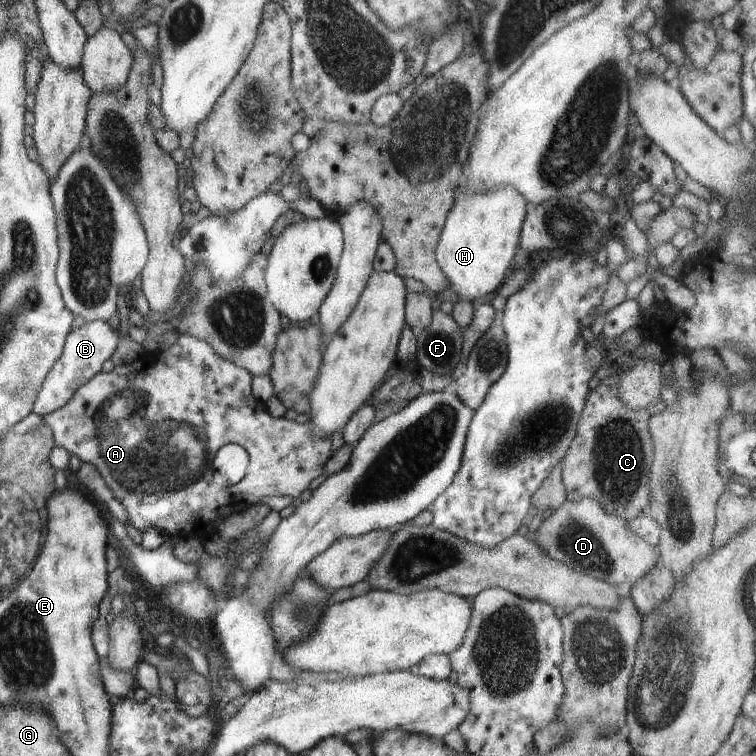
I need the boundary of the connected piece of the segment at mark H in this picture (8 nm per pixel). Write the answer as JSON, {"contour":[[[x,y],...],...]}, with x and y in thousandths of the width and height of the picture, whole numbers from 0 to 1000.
{"contour":[[[608,243],[575,332],[575,344],[593,381],[597,380],[608,397],[631,402],[657,389],[672,368],[669,357],[676,354],[681,340],[696,272],[696,265],[675,245],[643,255],[622,255]]]}

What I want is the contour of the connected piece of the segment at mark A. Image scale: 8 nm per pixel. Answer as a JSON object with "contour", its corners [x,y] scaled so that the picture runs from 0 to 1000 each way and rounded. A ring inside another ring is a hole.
{"contour":[[[241,443],[237,450],[225,460],[212,466],[190,466],[172,481],[152,484],[146,492],[130,492],[115,508],[106,511],[98,525],[87,532],[82,540],[60,549],[58,560],[67,570],[71,589],[85,593],[93,602],[102,603],[108,612],[122,614],[135,630],[142,646],[149,652],[152,661],[156,661],[168,679],[172,692],[184,702],[192,704],[198,698],[209,698],[209,704],[218,706],[230,714],[245,710],[272,709],[278,698],[286,697],[296,683],[310,679],[325,677],[329,672],[336,672],[343,659],[368,655],[389,659],[396,663],[397,655],[409,646],[413,636],[430,624],[430,615],[439,603],[439,587],[437,581],[415,581],[409,574],[409,561],[394,561],[378,553],[361,553],[353,542],[351,532],[336,525],[332,519],[335,499],[319,485],[294,475],[288,468],[267,450],[250,443]],[[299,587],[320,590],[329,602],[329,622],[323,635],[316,640],[292,644],[283,634],[283,606],[288,595]]]}

